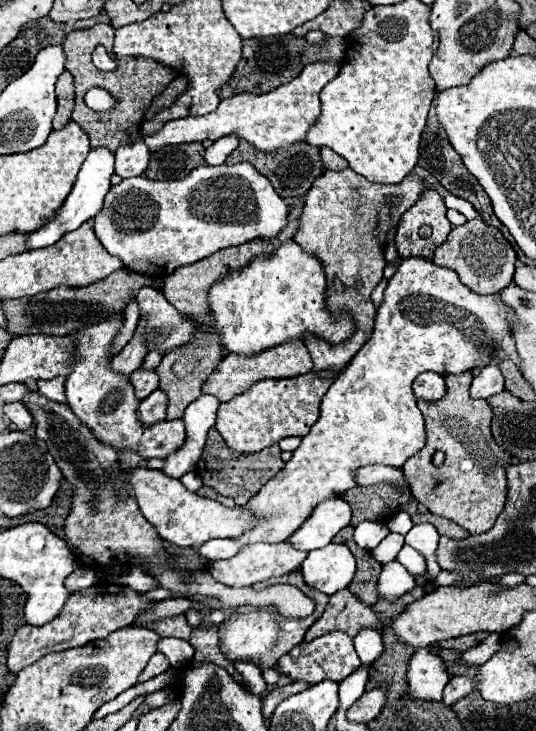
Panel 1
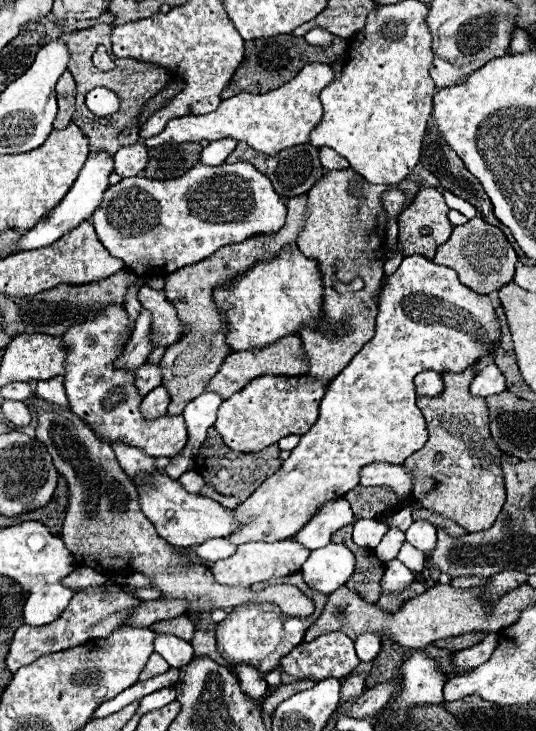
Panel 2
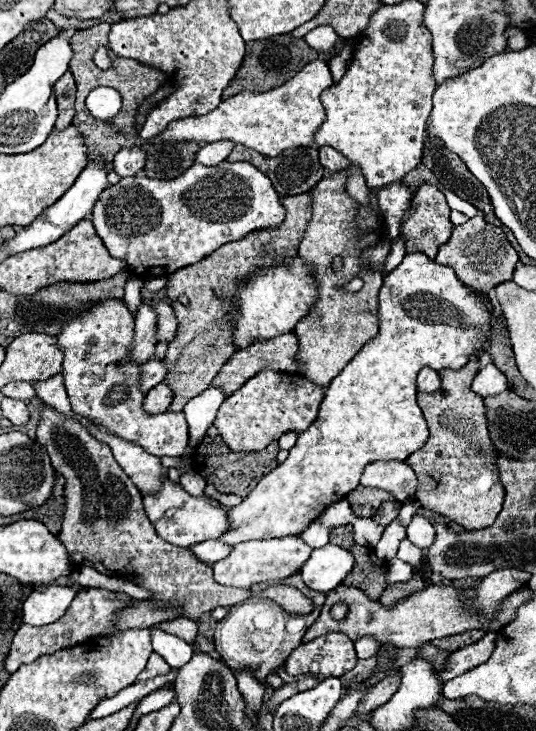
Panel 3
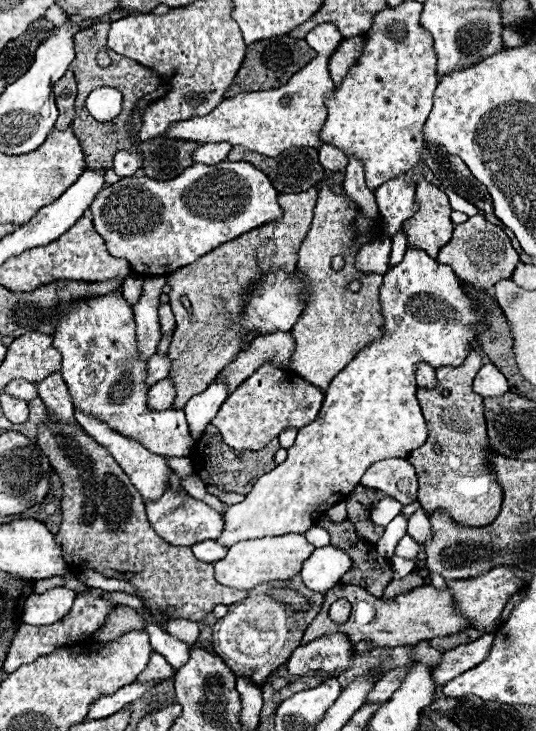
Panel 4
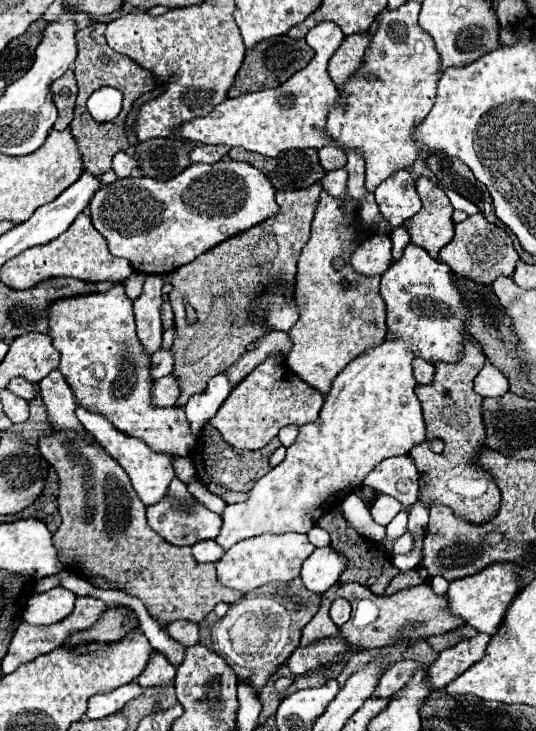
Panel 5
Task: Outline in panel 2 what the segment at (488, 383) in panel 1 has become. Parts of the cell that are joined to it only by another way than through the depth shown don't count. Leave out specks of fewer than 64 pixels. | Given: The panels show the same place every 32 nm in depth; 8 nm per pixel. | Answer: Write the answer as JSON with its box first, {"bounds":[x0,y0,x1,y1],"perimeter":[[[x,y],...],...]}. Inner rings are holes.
{"bounds":[470,364,506,398],"perimeter":[[[488,364],[484,366],[472,380],[472,386],[470,386],[470,394],[478,396],[478,398],[488,398],[488,396],[494,396],[494,394],[500,394],[506,390],[506,382],[504,382],[504,376],[502,372],[498,370],[496,364]]]}

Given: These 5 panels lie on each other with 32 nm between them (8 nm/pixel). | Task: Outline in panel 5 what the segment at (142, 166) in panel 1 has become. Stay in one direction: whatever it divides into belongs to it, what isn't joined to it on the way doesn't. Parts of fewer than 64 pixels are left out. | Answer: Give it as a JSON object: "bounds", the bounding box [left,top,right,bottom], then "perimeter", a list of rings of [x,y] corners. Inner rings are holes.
{"bounds":[112,152,140,178],"perimeter":[[[118,152],[118,154],[114,156],[114,160],[112,160],[112,170],[116,172],[118,178],[128,178],[128,176],[132,176],[132,172],[134,172],[138,166],[140,166],[138,158],[132,156],[132,154],[128,154],[128,152]]]}

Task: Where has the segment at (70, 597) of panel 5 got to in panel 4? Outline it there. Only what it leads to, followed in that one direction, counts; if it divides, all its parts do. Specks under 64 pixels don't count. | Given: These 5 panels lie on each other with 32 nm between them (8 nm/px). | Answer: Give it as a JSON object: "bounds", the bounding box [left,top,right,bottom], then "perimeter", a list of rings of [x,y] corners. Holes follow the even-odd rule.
{"bounds":[22,587,76,626],"perimeter":[[[65,587],[50,588],[42,594],[30,595],[24,603],[22,622],[32,626],[54,624],[64,614],[68,614],[74,598],[76,598],[76,592]]]}

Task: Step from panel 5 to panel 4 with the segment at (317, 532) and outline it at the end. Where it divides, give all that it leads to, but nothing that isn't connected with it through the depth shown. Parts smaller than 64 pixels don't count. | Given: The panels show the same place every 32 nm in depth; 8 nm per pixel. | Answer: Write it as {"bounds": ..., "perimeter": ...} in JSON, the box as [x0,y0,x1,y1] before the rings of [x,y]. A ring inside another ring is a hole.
{"bounds":[304,524,330,548],"perimeter":[[[314,524],[310,530],[304,532],[304,538],[308,540],[308,544],[312,544],[314,548],[322,548],[322,546],[328,546],[330,544],[330,536],[328,536],[328,530],[320,524]]]}

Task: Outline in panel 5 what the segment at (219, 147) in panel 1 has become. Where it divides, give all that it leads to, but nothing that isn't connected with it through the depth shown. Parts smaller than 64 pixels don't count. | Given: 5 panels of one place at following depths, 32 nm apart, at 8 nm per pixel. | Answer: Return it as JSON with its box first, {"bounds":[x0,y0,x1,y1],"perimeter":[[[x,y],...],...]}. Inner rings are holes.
{"bounds":[190,144,228,164],"perimeter":[[[212,144],[212,146],[202,146],[202,148],[194,148],[190,154],[192,162],[202,162],[202,164],[214,164],[220,162],[226,154],[228,154],[228,146],[226,144]]]}

